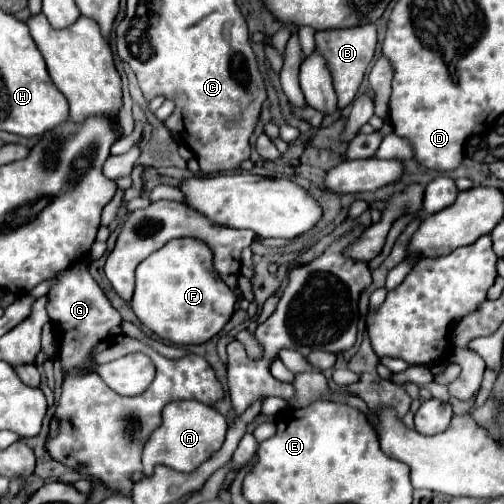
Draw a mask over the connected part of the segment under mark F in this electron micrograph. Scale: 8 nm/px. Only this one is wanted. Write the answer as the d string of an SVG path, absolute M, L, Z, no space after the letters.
M170 240L136 268L136 290L130 306L148 330L172 344L208 342L232 318L234 304L236 296L214 272L214 254L202 240Z

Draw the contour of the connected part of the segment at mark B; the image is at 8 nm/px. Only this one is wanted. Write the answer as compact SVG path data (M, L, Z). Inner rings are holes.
M366 24L366 26L356 26L356 28L346 28L346 30L326 30L326 32L316 32L316 52L322 52L322 58L326 60L332 80L334 80L334 90L338 94L338 108L346 108L352 104L356 98L356 92L360 88L360 82L364 78L364 72L374 56L376 50L376 26Z

